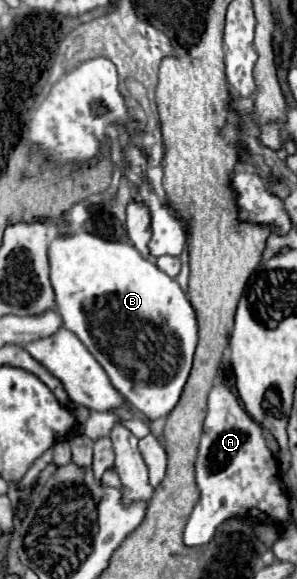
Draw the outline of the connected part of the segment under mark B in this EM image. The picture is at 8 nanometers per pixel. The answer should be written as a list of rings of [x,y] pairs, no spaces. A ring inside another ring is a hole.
[[[88,232],[56,236],[50,244],[48,258],[50,280],[56,292],[56,312],[62,316],[64,326],[80,338],[106,370],[112,386],[134,410],[148,420],[166,418],[182,396],[196,350],[196,314],[178,282],[158,270],[152,260],[142,258],[134,246],[108,242]]]

